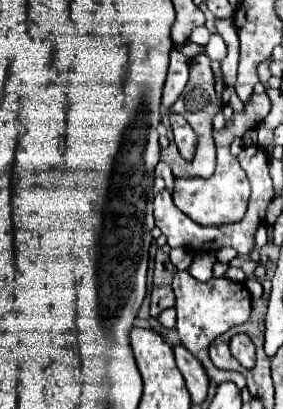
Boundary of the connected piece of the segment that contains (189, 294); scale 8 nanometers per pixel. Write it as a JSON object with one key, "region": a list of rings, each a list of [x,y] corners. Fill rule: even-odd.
{"region":[[[178,271],[174,275],[174,293],[176,293],[176,311],[178,311],[178,323],[176,323],[176,331],[180,335],[182,345],[204,365],[206,375],[210,381],[214,381],[216,385],[224,383],[224,381],[234,381],[238,387],[244,389],[246,379],[240,373],[234,371],[220,371],[212,365],[210,357],[208,357],[208,345],[222,333],[226,333],[230,327],[234,325],[242,325],[244,321],[248,321],[250,317],[250,303],[252,297],[248,293],[248,289],[244,283],[234,283],[226,277],[212,277],[206,283],[196,281],[188,271]]]}

